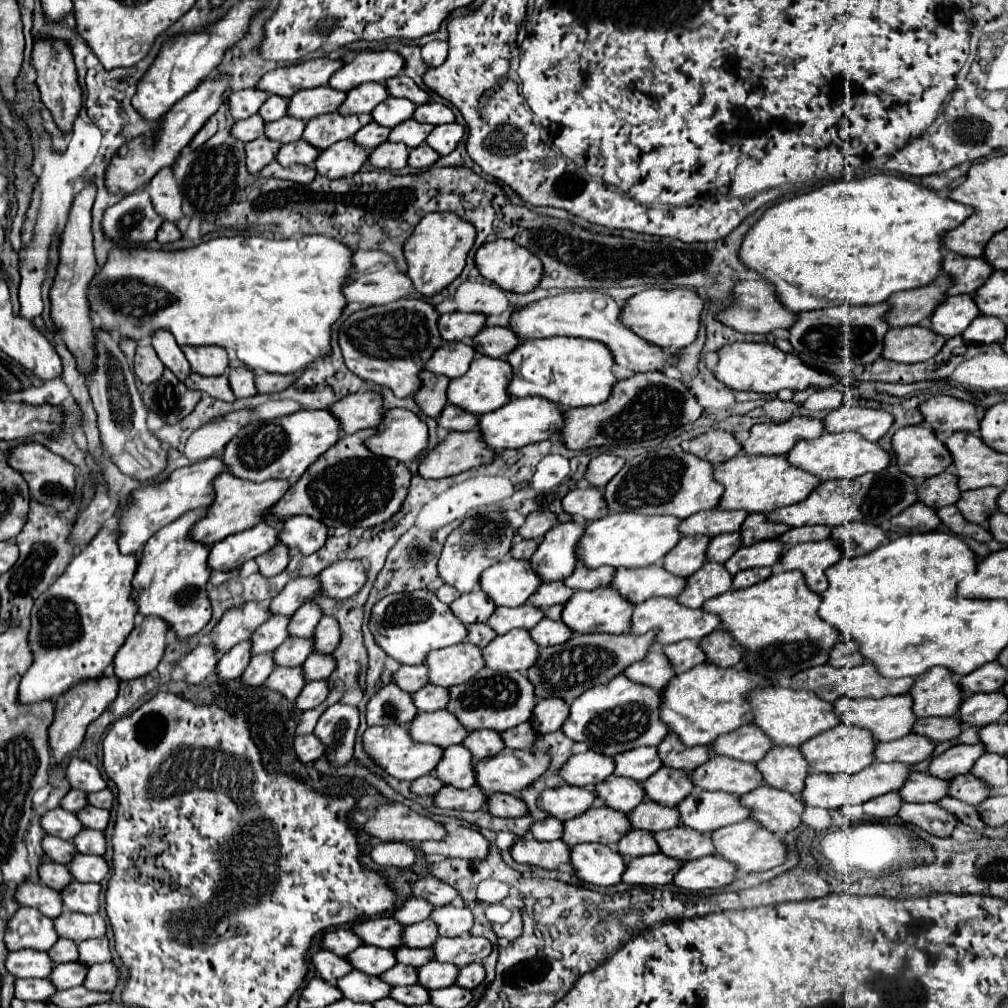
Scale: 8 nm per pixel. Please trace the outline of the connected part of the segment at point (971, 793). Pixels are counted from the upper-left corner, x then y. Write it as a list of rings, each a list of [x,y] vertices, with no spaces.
[[[962,774],[962,778],[950,780],[950,796],[958,798],[966,804],[978,806],[982,800],[986,800],[992,792],[982,784],[978,778],[972,778],[970,774]]]

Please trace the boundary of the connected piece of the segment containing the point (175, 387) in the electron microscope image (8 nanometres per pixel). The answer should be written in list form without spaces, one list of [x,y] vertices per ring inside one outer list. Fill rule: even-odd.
[[[168,368],[164,370],[162,378],[154,384],[150,384],[144,392],[142,392],[142,400],[144,404],[158,412],[160,418],[166,424],[174,424],[178,420],[182,420],[186,414],[190,414],[194,410],[194,406],[200,402],[200,392],[190,390],[184,386],[182,380],[178,380]]]

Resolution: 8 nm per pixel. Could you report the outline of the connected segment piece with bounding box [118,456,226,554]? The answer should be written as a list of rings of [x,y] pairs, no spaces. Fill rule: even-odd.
[[[206,458],[202,462],[184,466],[174,470],[166,482],[158,484],[158,486],[142,486],[138,490],[134,490],[132,498],[130,498],[130,508],[128,512],[122,516],[120,520],[120,552],[122,554],[138,554],[142,550],[142,546],[148,542],[148,538],[152,538],[156,534],[156,530],[160,530],[162,526],[174,522],[176,518],[180,518],[182,514],[186,514],[188,510],[196,510],[196,508],[206,508],[208,504],[214,502],[214,488],[212,488],[212,480],[220,474],[226,472],[226,464],[220,458]]]

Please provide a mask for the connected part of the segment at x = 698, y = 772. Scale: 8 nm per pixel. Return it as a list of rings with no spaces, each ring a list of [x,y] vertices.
[[[712,754],[706,764],[692,770],[690,778],[692,784],[702,790],[722,790],[736,796],[746,794],[762,784],[762,774],[758,772],[756,764],[716,754]]]

